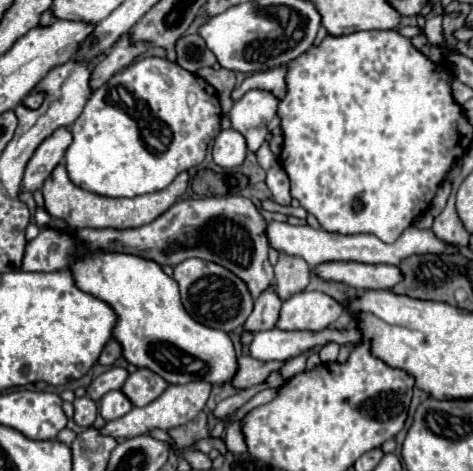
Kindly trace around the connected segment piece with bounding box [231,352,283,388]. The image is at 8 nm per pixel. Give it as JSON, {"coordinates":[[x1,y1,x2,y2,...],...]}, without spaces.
{"coordinates":[[237,352,237,362,239,362,239,366,231,380,233,388,251,388,255,384,261,384,261,380,265,380,265,376,269,376,269,372,273,372,273,368,283,366,283,362,259,362,241,352]]}

